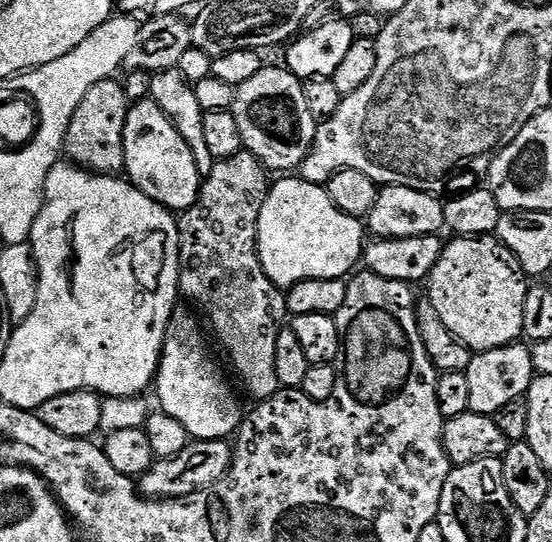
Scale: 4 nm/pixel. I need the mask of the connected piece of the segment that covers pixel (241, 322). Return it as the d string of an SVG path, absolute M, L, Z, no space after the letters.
M245 150L232 154L223 160L215 160L212 166L212 174L205 176L202 182L202 188L198 191L198 200L196 203L187 208L185 212L177 217L178 221L178 241L180 242L180 258L178 259L178 290L183 297L186 296L191 300L191 305L199 304L202 307L204 315L210 319L210 328L214 331L214 336L220 343L226 347L226 356L230 359L230 364L234 367L236 375L242 379L242 384L255 396L255 401L261 402L272 398L280 391L280 385L276 378L276 338L288 320L286 310L286 292L277 288L264 274L260 254L258 253L258 223L260 222L260 210L264 210L266 195L270 192L271 177L268 175L268 169L253 156L251 152Z

